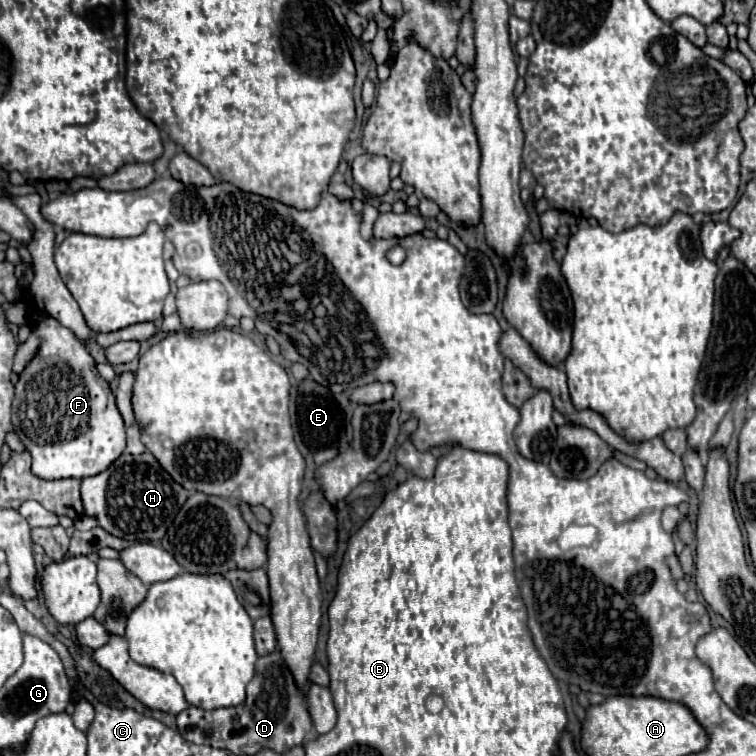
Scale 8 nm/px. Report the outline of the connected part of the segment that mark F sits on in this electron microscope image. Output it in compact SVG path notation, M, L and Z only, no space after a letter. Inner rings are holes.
M33 307L27 313L27 321L31 331L39 337L41 343L35 357L19 373L19 381L15 385L15 397L13 397L11 423L21 443L33 457L31 471L41 479L67 479L67 477L85 479L85 477L97 475L105 471L125 449L125 425L115 405L115 395L111 393L109 383L97 373L95 361L89 355L89 351L67 327L63 327L59 321L55 321L45 311L39 311L37 307ZM61 369L65 373L67 369L71 369L77 381L65 381L65 379L59 381Z

